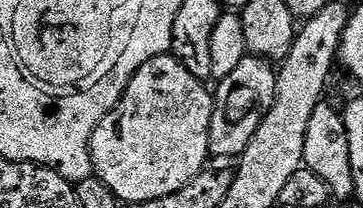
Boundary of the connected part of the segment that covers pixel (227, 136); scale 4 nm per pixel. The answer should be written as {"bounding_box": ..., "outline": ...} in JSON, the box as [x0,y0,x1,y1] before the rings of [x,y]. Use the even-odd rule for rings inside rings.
{"bounding_box":[209,55,277,158],"outline":[[[247,55],[231,75],[216,82],[213,93],[213,114],[209,132],[209,152],[216,157],[240,158],[247,143],[255,139],[261,120],[271,111],[277,94],[277,73],[274,66],[263,57]],[[217,88],[217,89],[216,89]]]}

